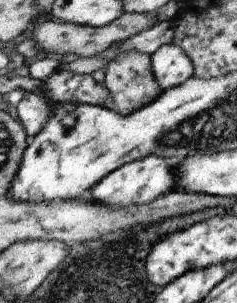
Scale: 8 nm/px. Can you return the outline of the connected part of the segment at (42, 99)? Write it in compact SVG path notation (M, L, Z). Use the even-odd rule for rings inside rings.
M26 91L16 106L18 118L28 136L36 136L53 115L49 96L44 91Z

